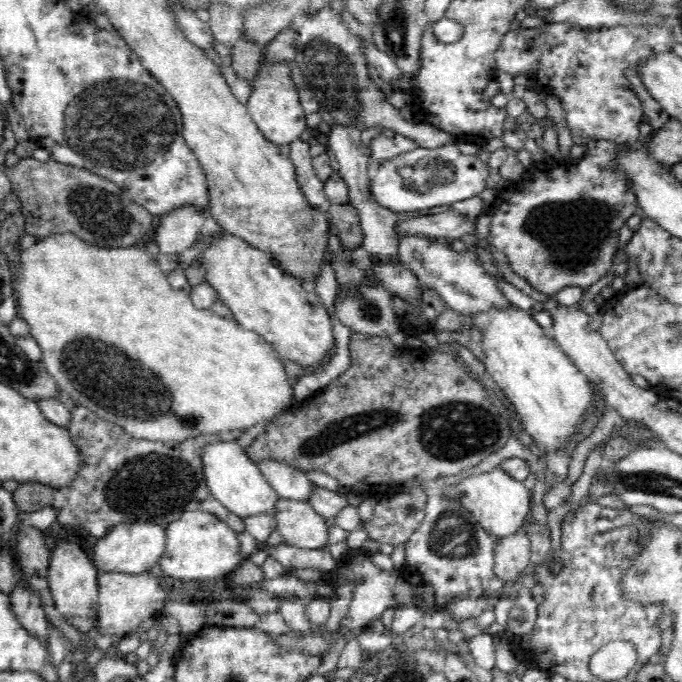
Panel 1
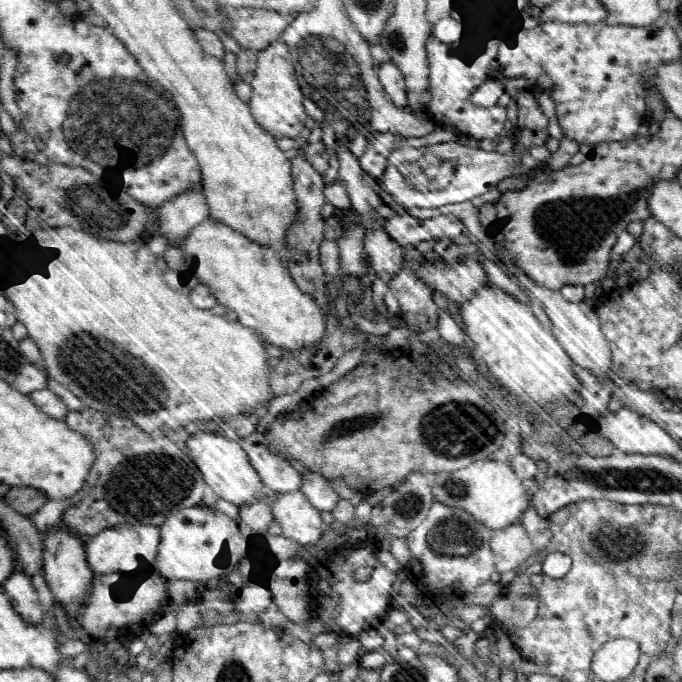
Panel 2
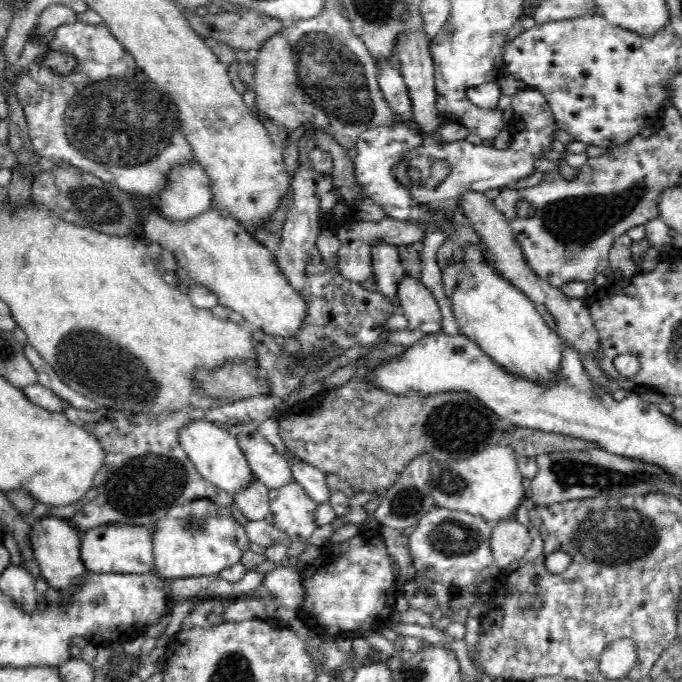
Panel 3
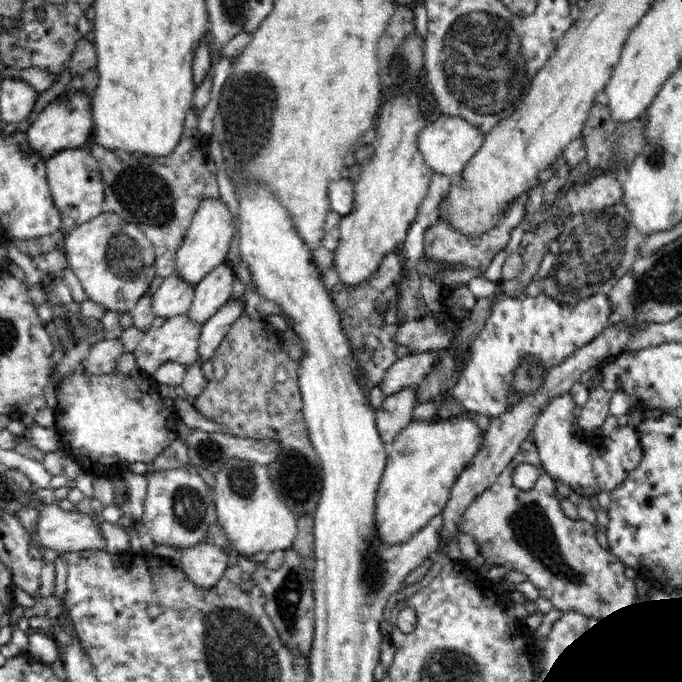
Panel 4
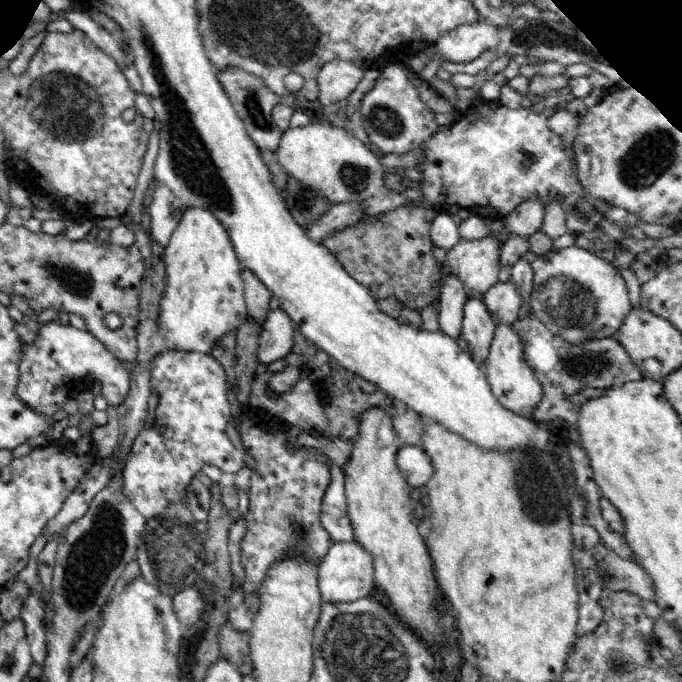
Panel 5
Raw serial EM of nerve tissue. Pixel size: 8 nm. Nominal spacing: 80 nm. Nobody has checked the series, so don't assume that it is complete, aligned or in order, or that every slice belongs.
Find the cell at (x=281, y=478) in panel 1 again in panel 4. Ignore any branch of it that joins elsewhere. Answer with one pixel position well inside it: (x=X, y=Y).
(x=215, y=291)

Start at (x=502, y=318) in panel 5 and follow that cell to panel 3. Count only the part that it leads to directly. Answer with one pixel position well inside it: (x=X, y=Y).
(x=253, y=502)

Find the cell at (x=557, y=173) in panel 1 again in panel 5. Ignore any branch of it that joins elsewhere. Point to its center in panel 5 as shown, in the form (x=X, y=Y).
(x=67, y=276)

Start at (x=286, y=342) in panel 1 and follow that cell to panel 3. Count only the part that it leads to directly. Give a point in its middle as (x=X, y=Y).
(x=219, y=253)

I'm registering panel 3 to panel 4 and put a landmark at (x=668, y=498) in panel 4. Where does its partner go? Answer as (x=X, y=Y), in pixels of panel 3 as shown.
(x=590, y=77)

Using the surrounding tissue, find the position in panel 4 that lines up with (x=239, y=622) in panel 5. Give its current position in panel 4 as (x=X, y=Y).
(x=574, y=154)

